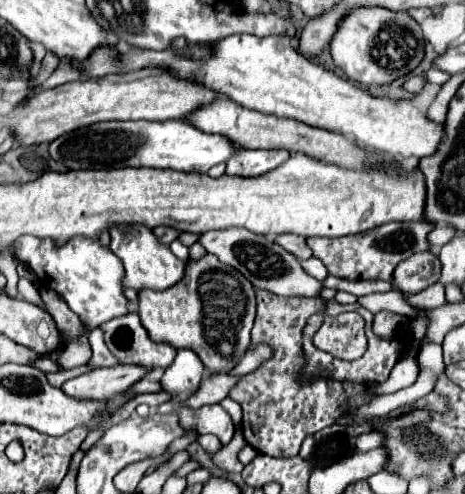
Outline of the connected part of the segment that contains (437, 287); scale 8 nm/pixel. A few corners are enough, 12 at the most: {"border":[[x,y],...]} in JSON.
{"border":[[434,286],[406,296],[408,304],[432,310],[446,302],[444,286]]}

